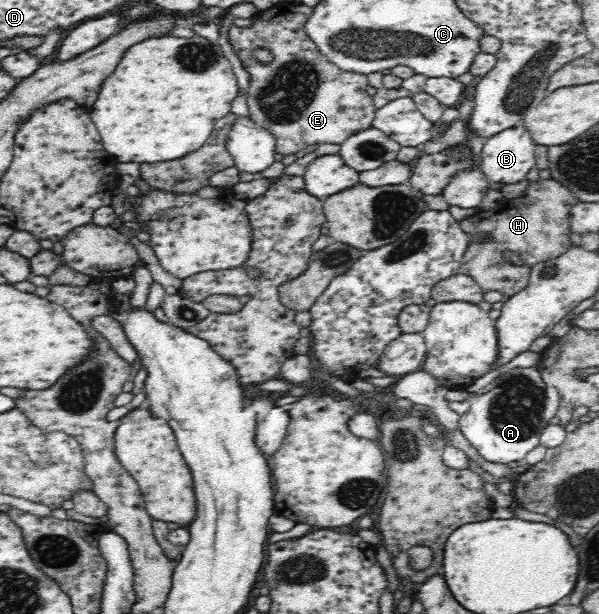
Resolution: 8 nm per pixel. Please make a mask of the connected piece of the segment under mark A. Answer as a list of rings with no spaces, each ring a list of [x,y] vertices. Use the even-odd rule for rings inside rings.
[[[512,367],[504,370],[502,375],[492,379],[486,393],[473,393],[468,399],[470,409],[468,413],[459,415],[460,434],[476,448],[480,456],[486,461],[508,464],[512,461],[524,461],[527,453],[540,446],[540,435],[550,421],[560,411],[560,393],[556,388],[549,386],[543,379],[538,367]]]

